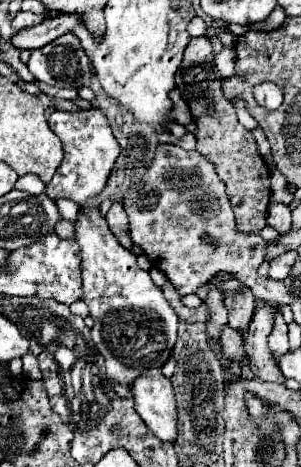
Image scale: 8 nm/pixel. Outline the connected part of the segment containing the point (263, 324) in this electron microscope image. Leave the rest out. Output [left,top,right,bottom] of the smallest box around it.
[246,300,284,384]

